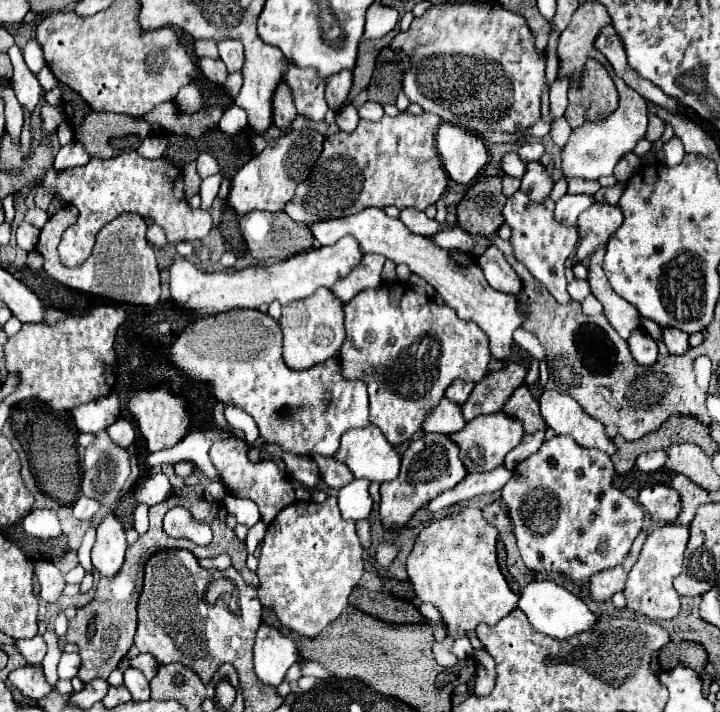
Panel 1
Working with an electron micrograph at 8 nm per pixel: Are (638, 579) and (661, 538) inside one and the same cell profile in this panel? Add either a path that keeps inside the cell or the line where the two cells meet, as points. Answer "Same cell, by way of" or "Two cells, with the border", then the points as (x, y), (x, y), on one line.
Same cell, by way of (646, 558)

